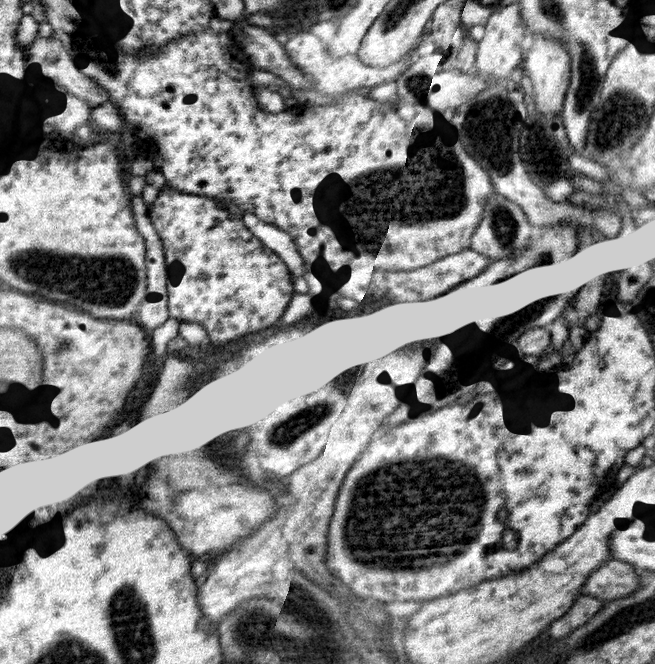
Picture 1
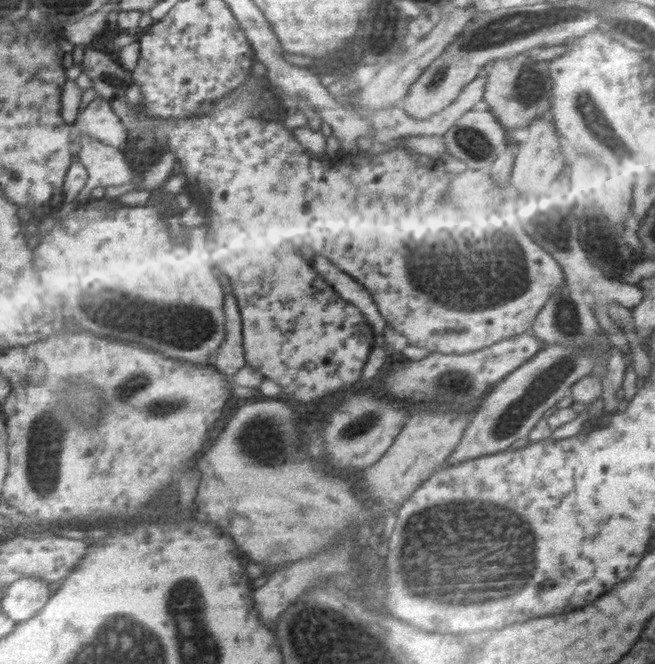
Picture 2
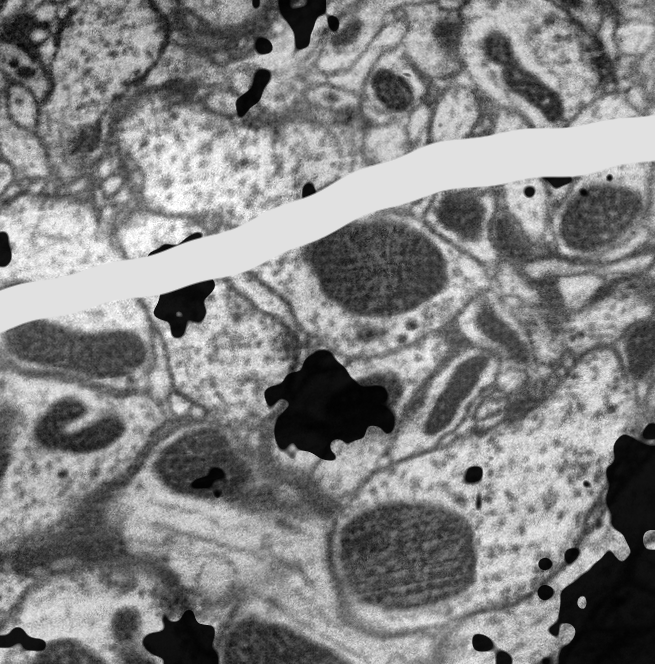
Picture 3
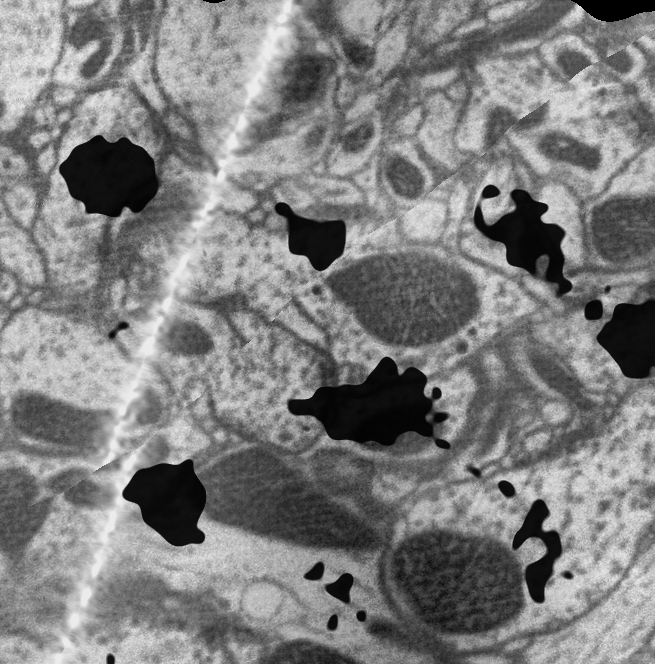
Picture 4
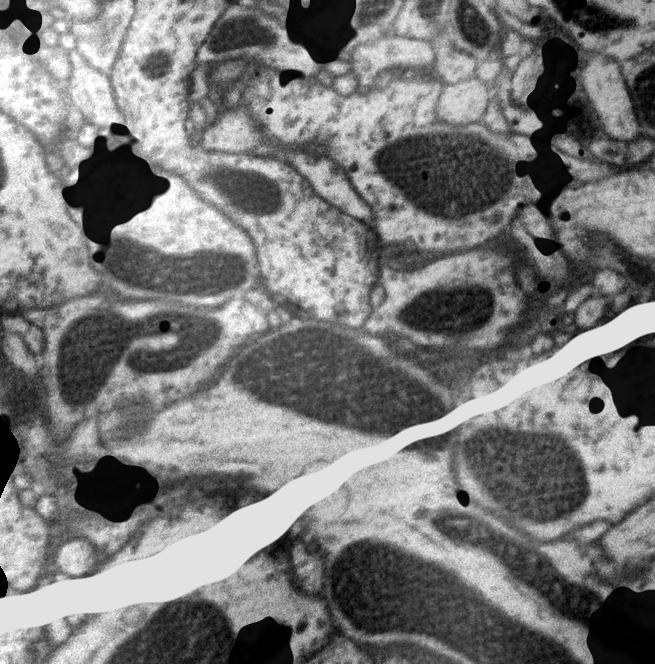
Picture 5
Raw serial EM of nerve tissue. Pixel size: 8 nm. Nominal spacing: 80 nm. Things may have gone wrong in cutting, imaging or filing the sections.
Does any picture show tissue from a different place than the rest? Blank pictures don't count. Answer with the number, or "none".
none

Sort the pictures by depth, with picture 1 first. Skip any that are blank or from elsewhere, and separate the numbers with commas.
1, 2, 3, 4, 5

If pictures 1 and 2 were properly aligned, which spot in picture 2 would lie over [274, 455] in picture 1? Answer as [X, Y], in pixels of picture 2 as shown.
[335, 457]

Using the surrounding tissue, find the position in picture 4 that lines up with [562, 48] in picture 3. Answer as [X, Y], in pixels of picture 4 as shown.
[599, 101]

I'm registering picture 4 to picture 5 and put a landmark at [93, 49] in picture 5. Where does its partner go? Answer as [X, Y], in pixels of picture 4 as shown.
[12, 200]

